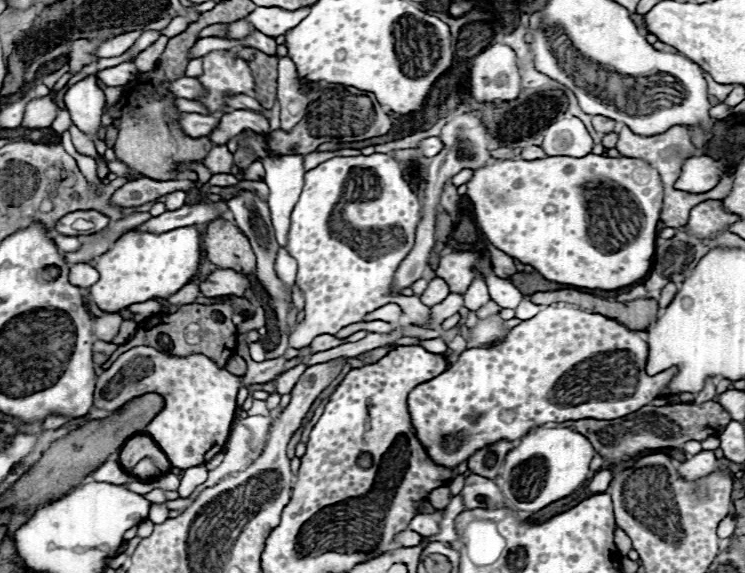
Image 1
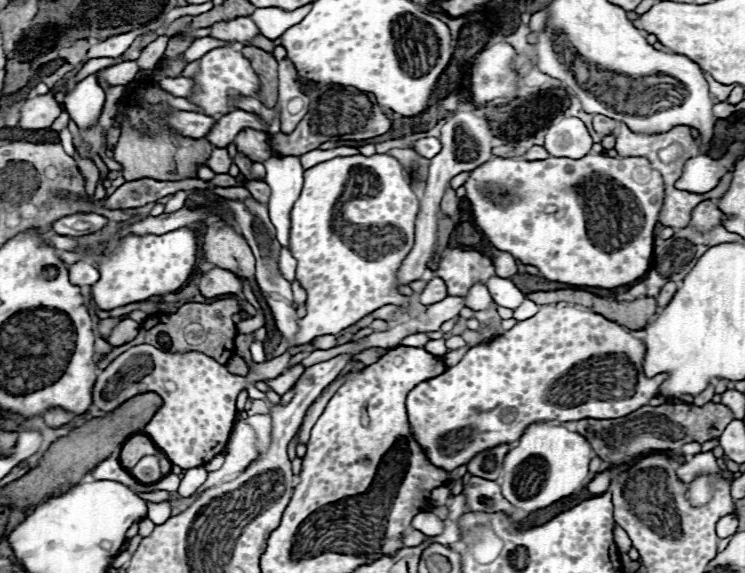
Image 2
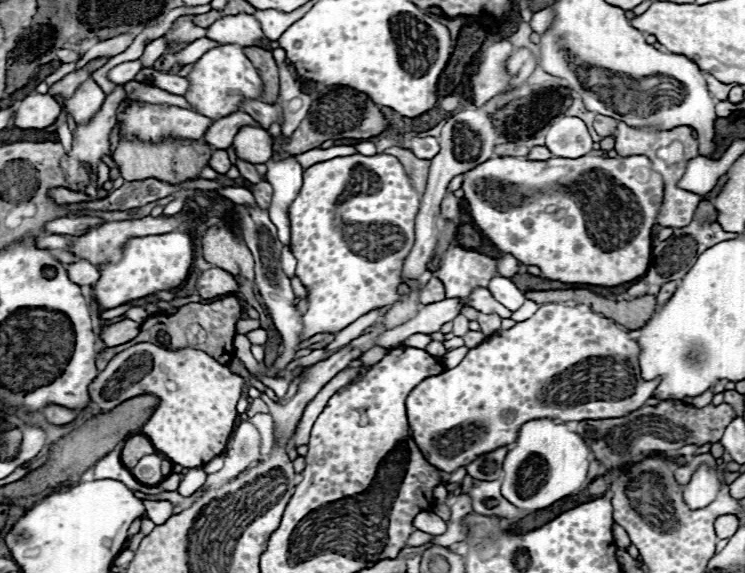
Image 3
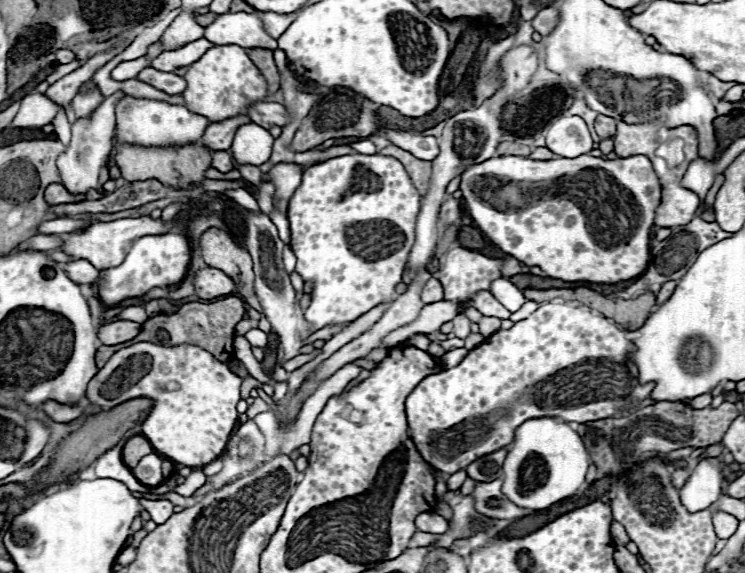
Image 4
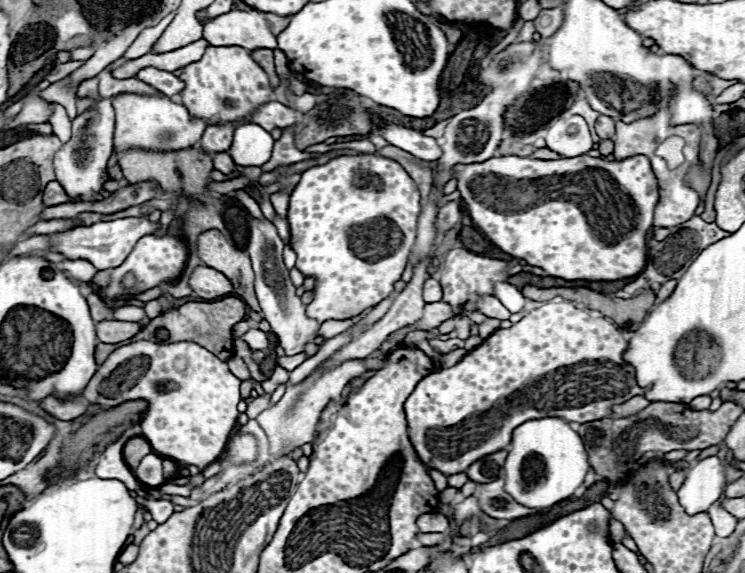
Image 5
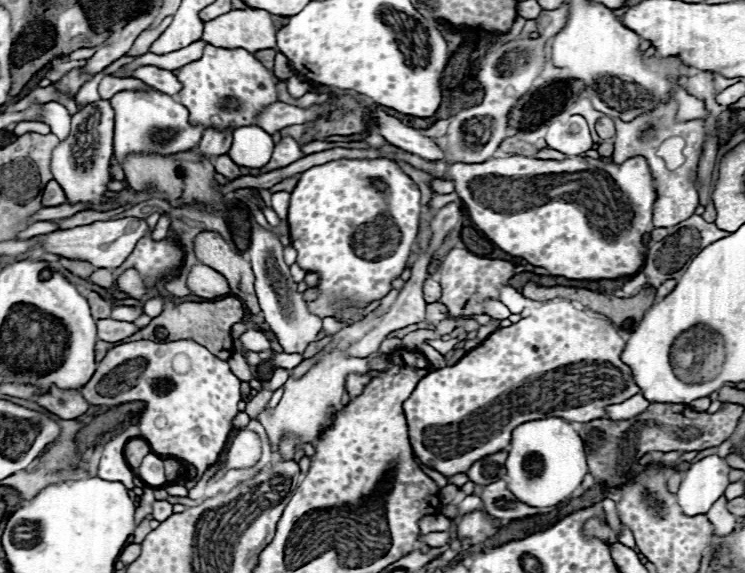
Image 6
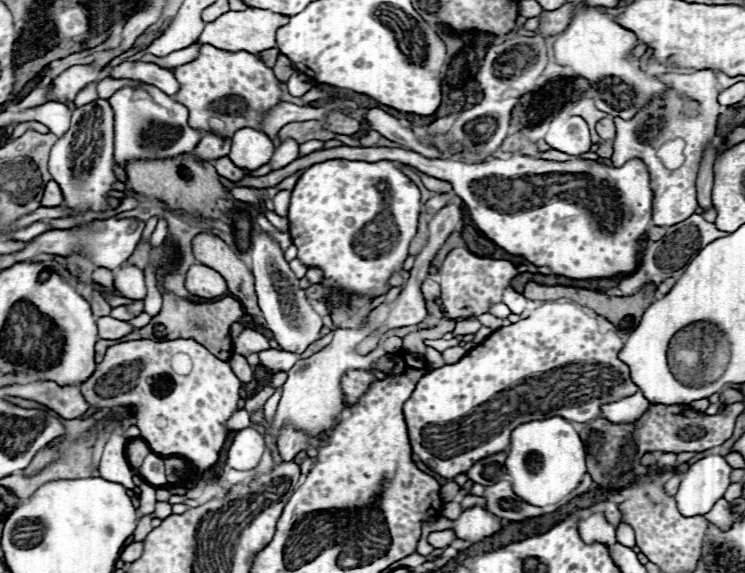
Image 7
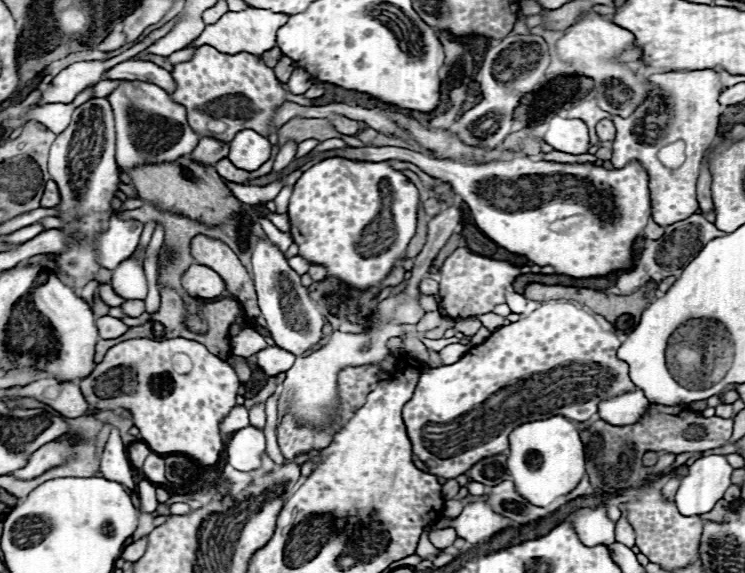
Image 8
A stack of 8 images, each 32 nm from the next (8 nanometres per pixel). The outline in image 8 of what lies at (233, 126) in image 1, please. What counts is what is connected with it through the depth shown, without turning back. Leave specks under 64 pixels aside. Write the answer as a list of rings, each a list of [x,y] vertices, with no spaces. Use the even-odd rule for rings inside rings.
[[[202,138],[190,156],[192,160],[196,160],[196,164],[214,166],[216,162],[228,156],[228,144],[222,144],[214,138]]]

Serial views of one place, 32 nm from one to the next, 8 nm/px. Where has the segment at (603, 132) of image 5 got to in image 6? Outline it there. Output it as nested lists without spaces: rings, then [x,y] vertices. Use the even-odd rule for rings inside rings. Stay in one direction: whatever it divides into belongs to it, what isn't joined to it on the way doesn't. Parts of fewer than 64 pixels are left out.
[[[610,116],[600,118],[598,124],[596,124],[596,132],[598,132],[598,136],[600,136],[602,140],[612,138],[612,136],[614,136],[614,122],[612,122],[612,118],[610,118]]]

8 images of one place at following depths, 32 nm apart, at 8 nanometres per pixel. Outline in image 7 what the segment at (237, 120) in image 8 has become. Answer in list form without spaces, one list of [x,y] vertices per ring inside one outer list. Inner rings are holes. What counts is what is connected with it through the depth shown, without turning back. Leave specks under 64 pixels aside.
[[[204,44],[192,62],[174,68],[174,76],[180,84],[174,98],[188,108],[188,122],[192,128],[200,132],[220,132],[224,138],[232,138],[240,128],[256,128],[264,132],[264,116],[274,104],[282,102],[280,82],[272,68],[264,66],[264,62],[250,52],[224,52]]]

